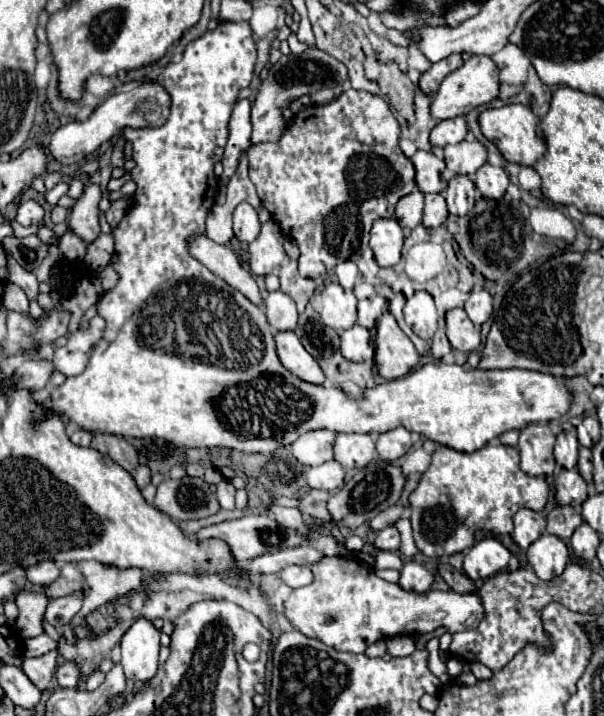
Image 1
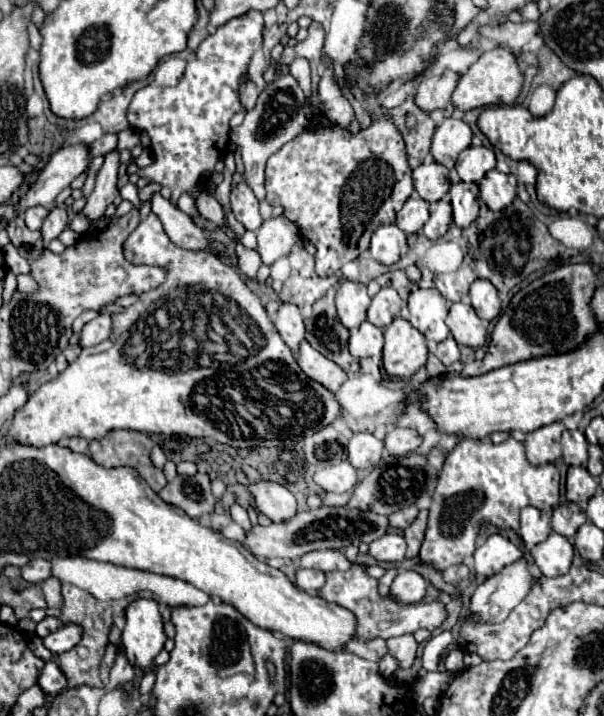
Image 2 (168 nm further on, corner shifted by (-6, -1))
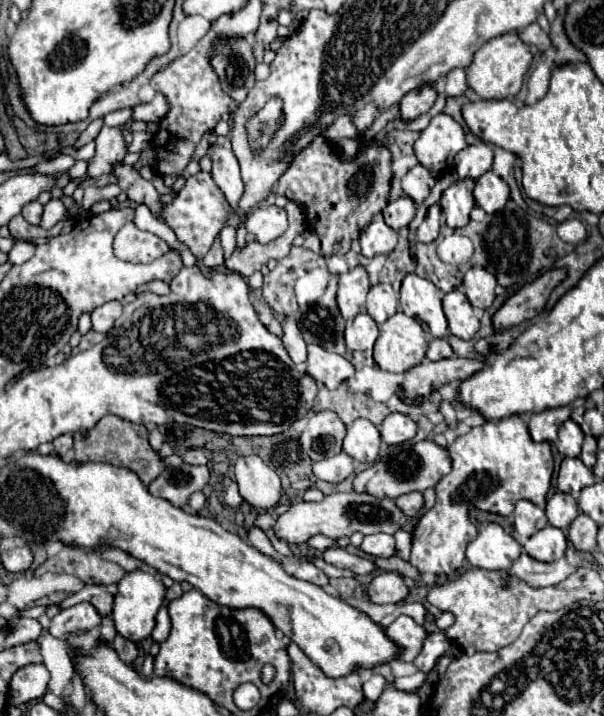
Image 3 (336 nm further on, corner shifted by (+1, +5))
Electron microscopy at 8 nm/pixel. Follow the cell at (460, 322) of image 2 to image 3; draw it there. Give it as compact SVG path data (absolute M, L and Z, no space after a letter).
M452 290L444 296L444 314L448 318L448 328L454 336L462 340L472 340L478 332L480 322L474 316L474 310L462 290Z

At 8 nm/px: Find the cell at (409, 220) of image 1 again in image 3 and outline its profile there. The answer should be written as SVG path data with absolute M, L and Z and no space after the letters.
M402 194L398 200L390 202L390 204L382 210L384 222L386 222L390 228L400 230L400 228L404 228L404 226L408 226L408 224L412 222L412 218L414 218L414 214L416 214L416 208L418 208L418 204L416 204L410 196Z

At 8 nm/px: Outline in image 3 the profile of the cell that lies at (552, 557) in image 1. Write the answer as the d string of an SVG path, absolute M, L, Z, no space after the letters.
M546 526L540 532L536 532L532 538L528 538L524 548L528 556L532 556L534 560L544 560L544 562L560 560L566 550L566 536L560 528Z

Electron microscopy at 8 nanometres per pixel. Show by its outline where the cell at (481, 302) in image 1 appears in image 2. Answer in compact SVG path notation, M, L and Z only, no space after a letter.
M475 280L469 290L471 306L475 308L477 316L483 320L493 320L501 312L501 300L497 296L497 288L489 280Z

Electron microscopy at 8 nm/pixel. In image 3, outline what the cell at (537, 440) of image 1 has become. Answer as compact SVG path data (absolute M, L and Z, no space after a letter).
M570 406L550 408L528 418L528 430L534 442L554 442L558 438L558 426L570 418Z

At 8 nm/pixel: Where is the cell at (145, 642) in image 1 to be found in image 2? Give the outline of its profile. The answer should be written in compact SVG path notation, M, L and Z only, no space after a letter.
M137 598L125 608L125 628L121 642L135 668L149 668L167 640L159 604L151 598Z

